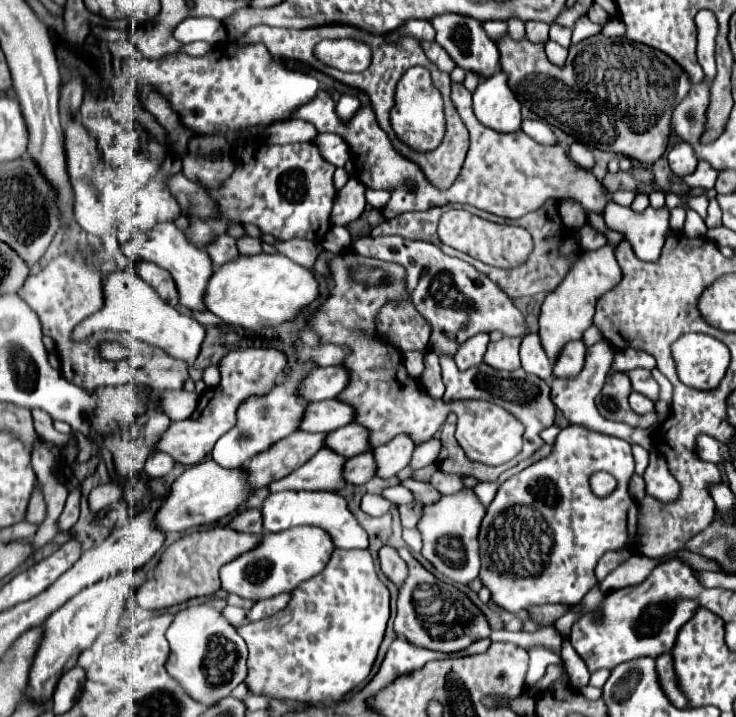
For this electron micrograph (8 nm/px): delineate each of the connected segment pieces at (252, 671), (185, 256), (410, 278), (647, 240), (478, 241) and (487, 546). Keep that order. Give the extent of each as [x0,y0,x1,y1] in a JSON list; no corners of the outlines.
[[238,549,390,701],[129,223,214,309],[352,235,526,357],[604,201,670,261],[438,209,534,269],[478,425,638,613]]

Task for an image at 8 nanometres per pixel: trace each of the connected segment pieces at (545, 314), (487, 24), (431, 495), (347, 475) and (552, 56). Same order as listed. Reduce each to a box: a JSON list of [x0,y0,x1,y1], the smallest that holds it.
[[538,245,620,359],[482,21,506,39],[402,479,442,505],[344,453,376,485],[546,41,568,67]]

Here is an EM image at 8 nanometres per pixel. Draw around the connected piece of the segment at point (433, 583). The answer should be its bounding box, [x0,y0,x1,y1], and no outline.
[394,547,490,653]

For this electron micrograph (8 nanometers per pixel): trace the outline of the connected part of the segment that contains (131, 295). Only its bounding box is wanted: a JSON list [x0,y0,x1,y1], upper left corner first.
[74,271,204,365]

